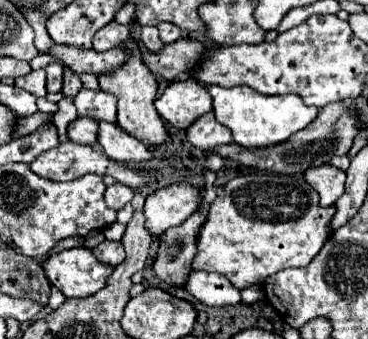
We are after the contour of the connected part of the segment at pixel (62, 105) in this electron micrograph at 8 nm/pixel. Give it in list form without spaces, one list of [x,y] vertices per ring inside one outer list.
[[[62,97],[58,101],[58,113],[54,113],[54,123],[58,127],[58,133],[60,133],[60,139],[66,141],[66,125],[70,125],[74,119],[76,119],[76,107],[74,107],[74,97]]]

